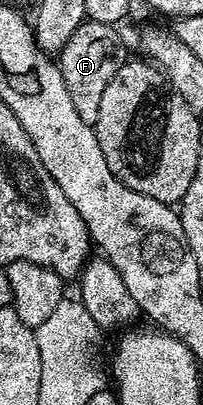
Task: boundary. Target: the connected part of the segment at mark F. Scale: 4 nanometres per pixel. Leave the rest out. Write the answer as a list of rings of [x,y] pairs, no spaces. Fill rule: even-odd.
[[[87,18],[77,27],[75,34],[71,34],[71,38],[61,47],[59,53],[63,82],[67,82],[67,94],[71,94],[71,102],[79,113],[79,118],[83,118],[83,122],[88,124],[96,125],[103,90],[107,90],[107,82],[115,78],[115,74],[127,60],[122,33],[117,31],[114,25]]]

